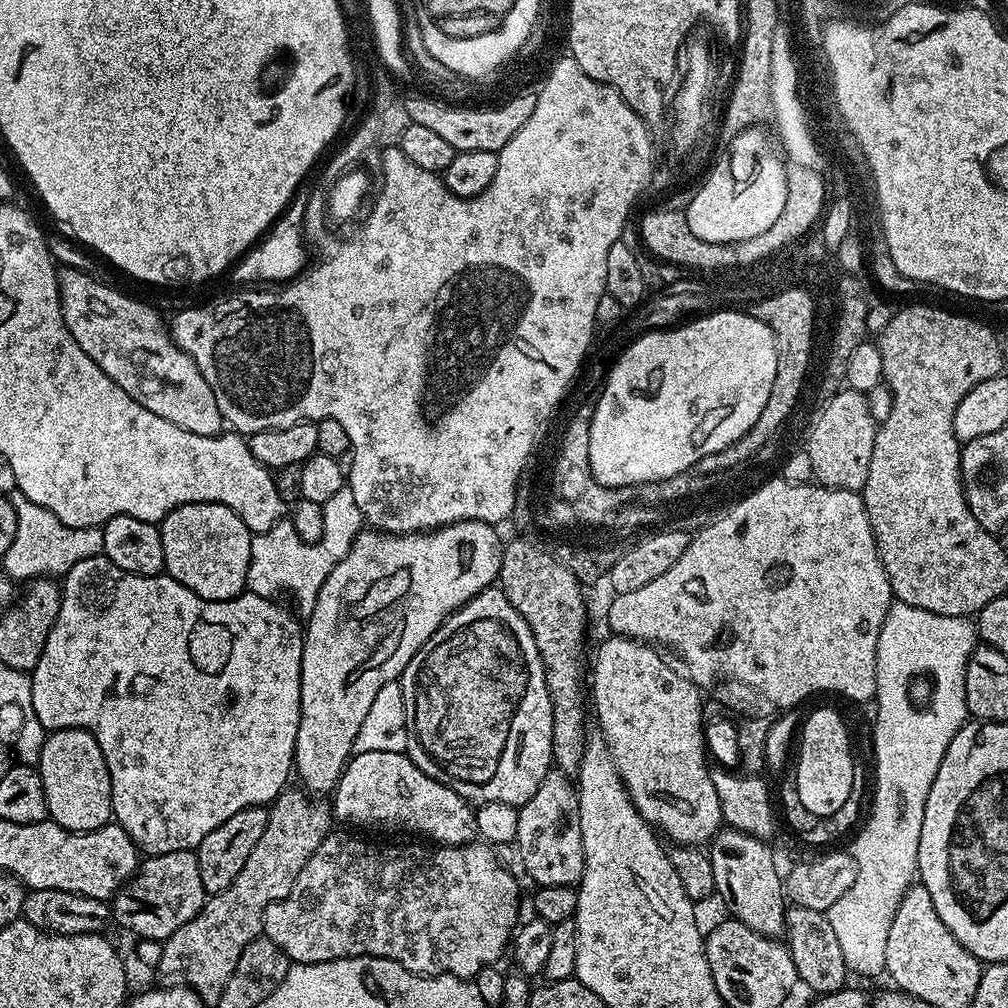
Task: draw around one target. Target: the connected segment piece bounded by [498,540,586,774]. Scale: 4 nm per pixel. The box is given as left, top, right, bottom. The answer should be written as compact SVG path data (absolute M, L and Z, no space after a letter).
M512 540L504 544L498 587L506 594L510 606L522 614L526 626L530 626L534 634L538 654L544 663L548 693L552 699L552 758L559 771L569 774L580 771L586 739L586 671L579 665L583 609L576 588L578 579L547 547L539 548L528 540Z

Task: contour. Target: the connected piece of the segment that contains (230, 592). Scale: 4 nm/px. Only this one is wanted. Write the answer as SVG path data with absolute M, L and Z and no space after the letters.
M180 504L159 525L164 572L207 600L233 600L248 586L254 533L221 504Z

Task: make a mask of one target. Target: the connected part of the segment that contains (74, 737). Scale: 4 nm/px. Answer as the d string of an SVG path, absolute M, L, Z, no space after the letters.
M81 728L49 731L40 751L38 771L50 819L71 832L93 832L113 819L110 770L98 742Z

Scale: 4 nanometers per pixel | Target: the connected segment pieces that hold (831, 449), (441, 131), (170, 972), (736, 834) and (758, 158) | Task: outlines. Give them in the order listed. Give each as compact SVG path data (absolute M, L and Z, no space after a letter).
M844 386L833 394L824 407L811 417L811 427L807 429L808 444L806 450L810 454L810 466L814 466L815 483L825 488L841 488L847 492L860 492L866 482L866 474L870 474L870 454L874 454L874 438L878 422L870 414L870 406L865 393L856 392Z
M532 91L530 95L524 96L524 100L516 100L512 108L504 108L504 112L466 112L462 106L447 104L444 100L435 100L432 96L412 96L404 100L406 110L414 124L426 126L433 132L442 137L445 142L450 142L457 152L466 150L490 150L499 153L500 149L522 130L522 122L534 114L536 105L536 92Z
M285 790L272 801L268 808L266 830L262 830L262 838L258 838L254 850L250 850L246 866L238 870L238 878L234 878L234 882L230 882L226 890L211 893L205 899L200 913L190 918L186 926L178 926L178 930L174 930L174 934L170 934L170 938L163 941L164 948L158 972L164 976L173 976L176 979L173 981L183 981L187 987L197 992L205 1005L214 1006L220 1001L226 982L230 982L230 974L234 974L234 966L238 966L238 958L242 958L242 950L246 950L250 942L261 939L266 906L288 897L290 890L294 890L294 882L298 882L298 874L302 874L302 866L310 862L314 850L318 850L320 843L333 831L334 817L331 803L324 801L323 804L320 801L323 799L300 792Z
M725 827L716 833L707 849L710 866L714 866L715 895L724 899L731 919L750 926L763 936L780 938L785 935L784 913L786 893L782 872L776 869L776 856L765 841L737 828Z
M753 126L727 141L720 161L708 172L700 189L686 207L690 230L702 242L742 242L763 234L778 222L782 206L788 197L788 168L776 161L770 150L769 133L763 127Z

